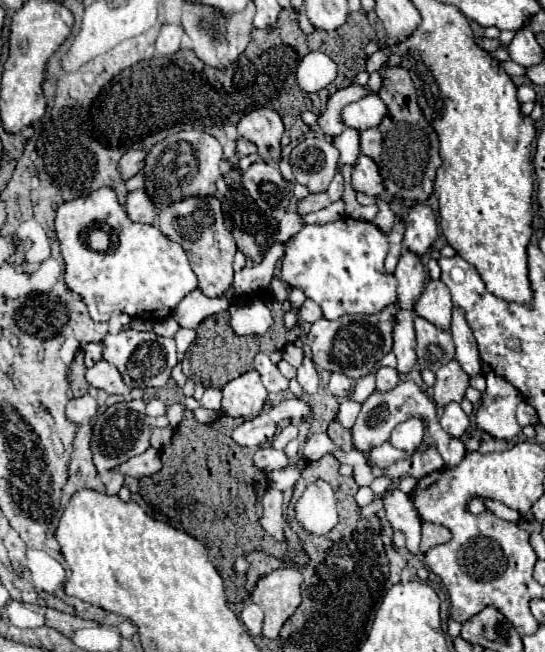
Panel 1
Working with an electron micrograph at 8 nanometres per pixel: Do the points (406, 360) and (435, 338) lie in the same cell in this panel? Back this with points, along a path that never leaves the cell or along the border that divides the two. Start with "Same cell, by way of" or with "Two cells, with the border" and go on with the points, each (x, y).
Two cells, with the border (415, 315), (414, 328), (417, 342), (417, 365)

